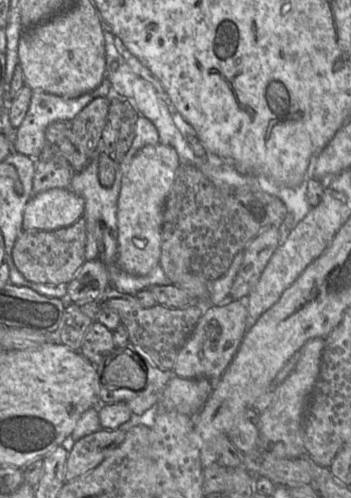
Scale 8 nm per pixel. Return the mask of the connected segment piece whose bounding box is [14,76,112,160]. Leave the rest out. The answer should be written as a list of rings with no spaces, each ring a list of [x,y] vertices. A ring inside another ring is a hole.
[[[105,76],[94,90],[77,97],[60,97],[43,91],[32,91],[28,111],[15,134],[14,150],[36,160],[47,145],[45,130],[50,123],[71,121],[93,99],[98,97],[109,98],[111,94],[111,83]]]

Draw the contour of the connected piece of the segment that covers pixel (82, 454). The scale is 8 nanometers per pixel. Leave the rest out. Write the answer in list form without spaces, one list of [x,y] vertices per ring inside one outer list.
[[[128,423],[114,430],[100,429],[71,444],[66,462],[66,482],[97,467],[124,441],[128,429]]]

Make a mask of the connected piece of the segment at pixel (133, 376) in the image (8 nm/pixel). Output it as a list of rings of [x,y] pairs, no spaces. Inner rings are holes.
[[[128,355],[114,359],[105,368],[103,375],[109,389],[128,388],[139,391],[146,384],[146,372]]]

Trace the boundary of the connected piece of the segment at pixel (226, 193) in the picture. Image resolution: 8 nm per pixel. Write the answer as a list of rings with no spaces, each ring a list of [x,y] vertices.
[[[180,164],[166,200],[162,223],[162,248],[160,265],[171,284],[176,284],[186,273],[204,277],[210,283],[224,275],[235,255],[264,229],[279,227],[288,213],[285,204],[261,189],[221,190],[197,167]]]

